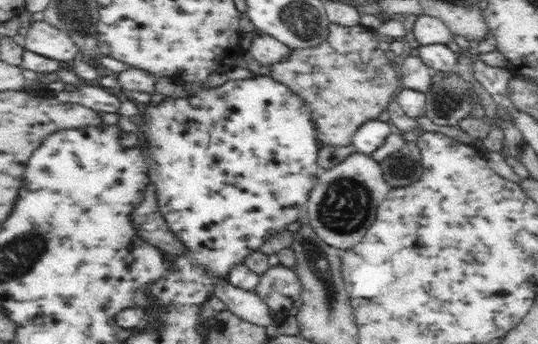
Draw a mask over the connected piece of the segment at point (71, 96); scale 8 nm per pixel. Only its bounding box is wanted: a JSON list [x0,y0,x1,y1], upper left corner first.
[56,87,120,113]

